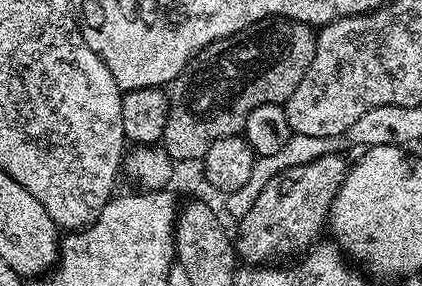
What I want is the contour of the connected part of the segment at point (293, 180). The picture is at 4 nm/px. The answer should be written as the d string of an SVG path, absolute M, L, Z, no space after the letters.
M340 153L324 154L307 164L287 168L276 174L271 180L267 180L267 188L263 188L263 192L259 192L259 196L255 196L255 204L251 204L251 208L247 208L247 212L236 223L235 249L238 259L242 263L273 264L278 260L289 260L294 256L306 253L318 241L317 233L326 229L329 208L345 179L347 162L344 162L341 157Z

